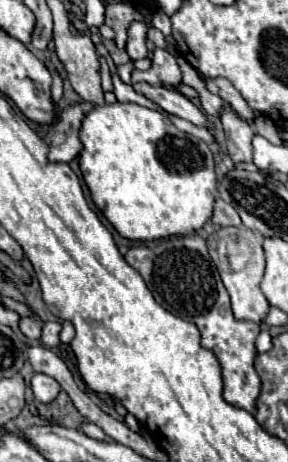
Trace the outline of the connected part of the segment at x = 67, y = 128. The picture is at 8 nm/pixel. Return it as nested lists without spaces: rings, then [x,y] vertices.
[[[81,102],[75,106],[67,106],[57,126],[53,126],[53,132],[47,134],[45,142],[49,144],[49,162],[71,162],[81,152],[81,140],[79,140],[79,128],[83,116],[91,110],[91,104]]]

